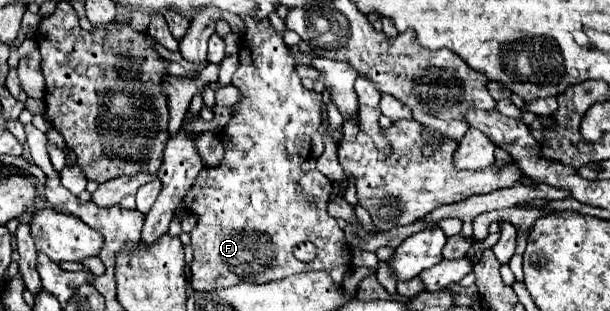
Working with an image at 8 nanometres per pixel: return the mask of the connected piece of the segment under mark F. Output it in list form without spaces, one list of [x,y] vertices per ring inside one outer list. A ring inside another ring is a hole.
[[[243,18],[245,34],[239,48],[239,68],[233,74],[235,84],[243,100],[235,106],[235,114],[223,130],[223,144],[227,154],[217,168],[203,168],[199,180],[185,196],[185,208],[199,216],[197,226],[191,230],[193,246],[193,288],[195,290],[217,290],[235,284],[261,284],[281,280],[289,274],[305,270],[329,270],[333,282],[343,282],[345,272],[351,268],[351,250],[345,242],[345,234],[327,214],[327,200],[331,198],[333,186],[319,172],[303,172],[301,164],[311,152],[311,134],[321,124],[321,94],[309,92],[301,86],[301,78],[295,74],[295,58],[289,46],[283,42],[283,34],[277,32],[271,22]],[[299,242],[313,242],[317,258],[311,264],[301,264],[293,256],[293,248]]]

